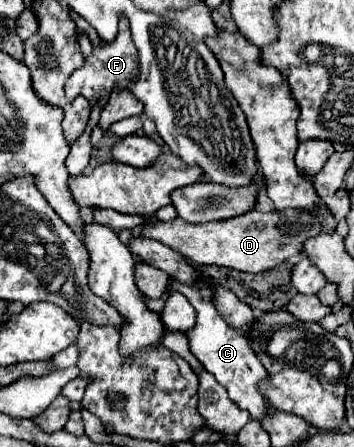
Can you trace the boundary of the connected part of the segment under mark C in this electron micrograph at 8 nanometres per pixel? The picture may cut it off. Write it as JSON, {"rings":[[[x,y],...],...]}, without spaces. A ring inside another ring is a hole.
{"rings":[[[169,279],[165,293],[169,295],[171,291],[185,295],[197,313],[195,325],[185,331],[185,335],[189,339],[191,353],[217,379],[217,383],[221,383],[227,389],[227,395],[235,405],[249,411],[251,419],[261,419],[265,415],[267,401],[257,391],[257,383],[267,379],[267,371],[261,365],[261,361],[257,359],[257,355],[253,353],[253,349],[249,347],[249,341],[239,331],[233,331],[233,327],[221,317],[221,313],[213,305],[213,289],[205,283],[205,279],[197,279],[193,285],[185,285],[185,283],[179,283],[175,279]]]}

